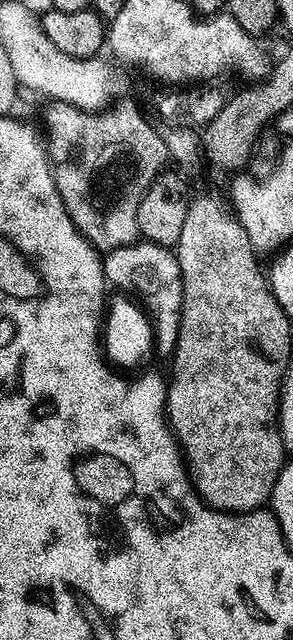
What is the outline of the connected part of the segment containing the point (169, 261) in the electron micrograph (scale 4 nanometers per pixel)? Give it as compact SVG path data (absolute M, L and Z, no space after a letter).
M137 240L128 246L120 246L103 255L104 277L117 286L117 291L131 296L151 318L154 331L154 350L158 355L171 355L176 348L180 309L182 308L182 272L175 253L169 247L159 246L147 240Z

